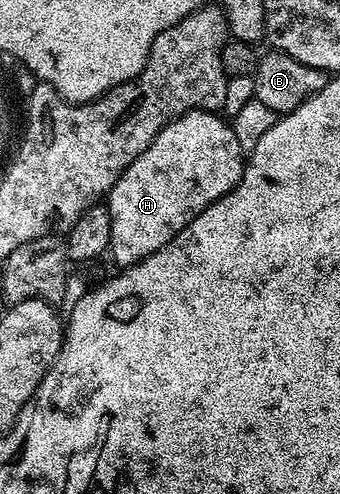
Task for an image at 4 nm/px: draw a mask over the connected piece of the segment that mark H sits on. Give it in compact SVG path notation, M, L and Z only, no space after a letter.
M196 110L171 120L161 130L161 134L157 134L155 142L124 170L106 197L105 203L113 218L109 256L112 256L119 266L126 266L141 262L157 250L166 248L167 243L178 232L185 230L189 222L193 222L193 218L201 214L201 210L205 210L213 202L217 202L217 198L226 196L235 189L243 179L244 167L245 156L238 145L237 135L222 115Z

